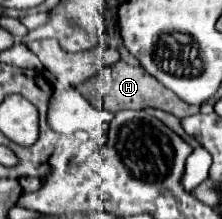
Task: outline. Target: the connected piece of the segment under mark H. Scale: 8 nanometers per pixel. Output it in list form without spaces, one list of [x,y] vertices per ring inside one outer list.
[[[119,60],[107,68],[103,68],[97,74],[97,94],[101,98],[101,104],[105,110],[109,112],[119,112],[119,110],[143,110],[143,108],[159,108],[163,112],[169,112],[177,118],[185,118],[197,112],[197,108],[191,108],[189,104],[185,104],[179,96],[175,96],[173,92],[169,92],[163,84],[159,84],[157,80],[153,80],[153,76],[149,76],[143,68],[139,66],[129,66],[127,62]]]

